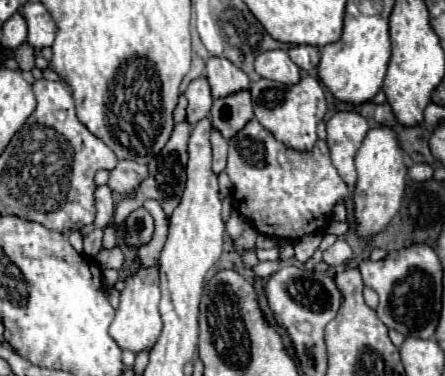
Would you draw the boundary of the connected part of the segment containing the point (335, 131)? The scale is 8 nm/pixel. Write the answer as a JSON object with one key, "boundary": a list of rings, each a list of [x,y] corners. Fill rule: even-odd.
{"boundary":[[[335,112],[327,122],[327,146],[331,152],[331,162],[349,188],[353,188],[357,182],[353,160],[367,132],[369,124],[357,112]]]}

